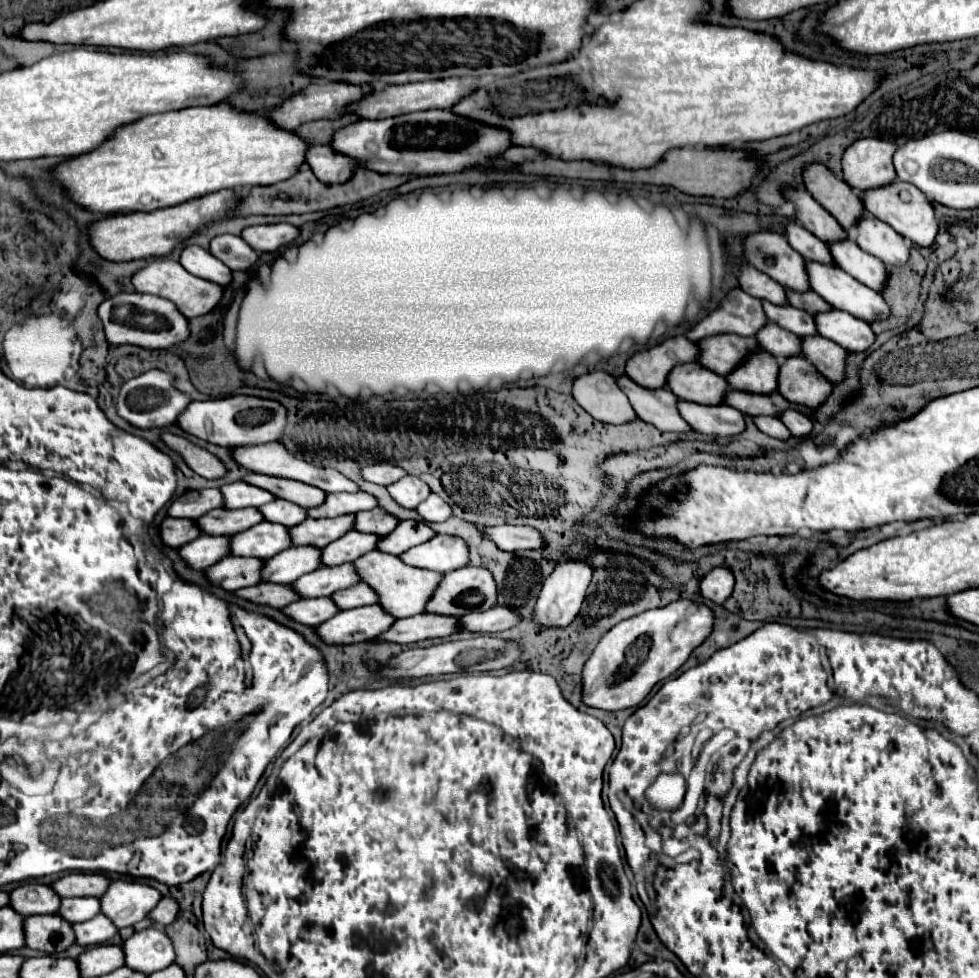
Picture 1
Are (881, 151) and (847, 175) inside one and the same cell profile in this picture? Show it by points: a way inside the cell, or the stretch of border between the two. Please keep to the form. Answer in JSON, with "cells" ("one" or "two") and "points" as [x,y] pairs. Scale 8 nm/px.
{"cells":"one","points":[[865,166]]}

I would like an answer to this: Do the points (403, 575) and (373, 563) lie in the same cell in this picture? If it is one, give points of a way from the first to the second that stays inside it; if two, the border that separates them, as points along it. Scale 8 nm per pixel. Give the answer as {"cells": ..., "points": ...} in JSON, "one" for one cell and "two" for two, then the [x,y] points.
{"cells":"one","points":[[388,566]]}

